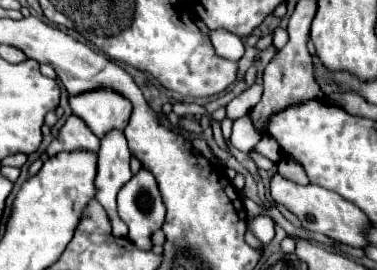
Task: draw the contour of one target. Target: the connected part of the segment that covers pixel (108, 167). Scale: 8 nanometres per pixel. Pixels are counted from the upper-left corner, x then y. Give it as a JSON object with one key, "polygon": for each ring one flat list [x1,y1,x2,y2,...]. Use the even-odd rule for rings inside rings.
{"polygon":[[110,131,102,137,98,151,98,173,96,173,96,199,112,219,112,233,126,237,128,227,116,213,116,195,130,181,130,149,122,131]]}

